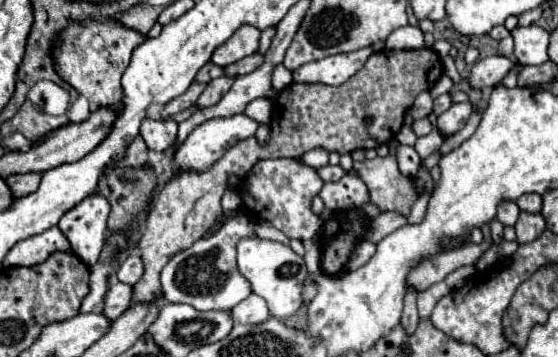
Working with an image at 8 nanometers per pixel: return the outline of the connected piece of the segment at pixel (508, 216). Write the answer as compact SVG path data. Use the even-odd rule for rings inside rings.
M504 201L504 203L500 203L500 207L498 207L496 219L498 219L502 225L514 225L516 219L518 219L518 215L520 215L518 205L512 203L512 201Z

